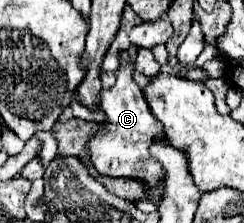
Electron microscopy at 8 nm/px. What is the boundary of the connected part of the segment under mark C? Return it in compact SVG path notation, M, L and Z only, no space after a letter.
M136 51L128 53L128 59L118 59L120 67L116 71L116 85L112 89L104 89L100 93L100 109L106 113L106 123L104 131L90 139L90 155L94 167L100 171L100 175L110 175L110 177L134 177L134 179L144 179L150 189L152 189L152 199L160 199L162 195L162 179L164 179L164 169L160 163L150 155L148 147L154 141L154 137L162 135L160 121L154 119L144 91L134 83L132 73L134 73L134 61L136 61Z

